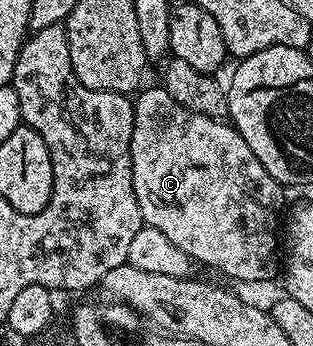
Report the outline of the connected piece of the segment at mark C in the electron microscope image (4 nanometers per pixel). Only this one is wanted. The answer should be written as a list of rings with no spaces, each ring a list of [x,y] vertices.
[[[161,87],[146,89],[144,88],[133,101],[135,114],[133,115],[133,139],[131,140],[133,191],[137,195],[137,203],[141,207],[144,222],[157,227],[157,231],[163,232],[175,246],[181,247],[181,251],[185,251],[185,255],[189,255],[192,262],[199,264],[200,261],[201,264],[209,265],[217,272],[232,277],[235,281],[267,281],[275,272],[278,274],[281,269],[281,211],[279,215],[279,204],[283,201],[284,193],[279,182],[273,179],[273,175],[269,175],[269,171],[265,171],[265,167],[261,167],[257,155],[253,155],[253,151],[249,151],[249,143],[245,143],[245,139],[236,131],[234,125],[218,117],[197,115],[193,111],[181,107]]]

